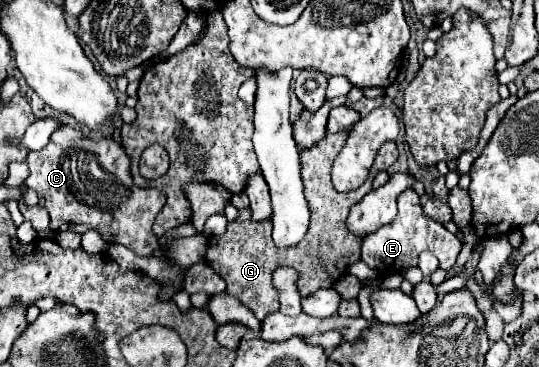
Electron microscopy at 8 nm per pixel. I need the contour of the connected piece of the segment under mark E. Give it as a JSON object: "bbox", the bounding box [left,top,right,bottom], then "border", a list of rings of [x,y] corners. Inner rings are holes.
{"bbox":[361,190,461,276],"border":[[[405,190],[399,200],[399,214],[393,220],[393,224],[383,226],[381,230],[369,234],[363,238],[363,246],[361,246],[361,260],[379,272],[379,276],[385,274],[393,274],[393,272],[401,272],[405,268],[417,266],[419,254],[421,252],[431,252],[439,258],[439,264],[443,270],[451,270],[455,264],[457,254],[461,252],[461,242],[457,234],[451,234],[443,224],[437,224],[433,220],[427,220],[419,202],[419,196],[415,194],[415,190]]]}

